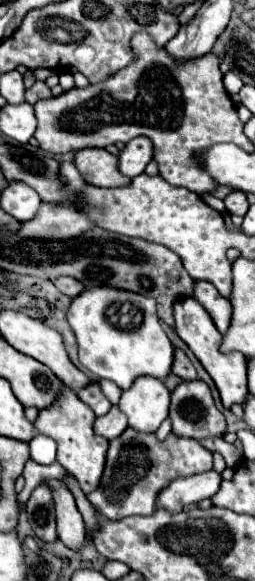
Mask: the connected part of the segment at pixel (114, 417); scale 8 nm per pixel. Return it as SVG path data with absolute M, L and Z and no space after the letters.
M112 406L108 414L104 416L98 416L96 422L94 422L94 430L96 434L112 440L112 438L118 438L120 432L126 430L126 418L124 418L124 412L118 408L118 406Z

